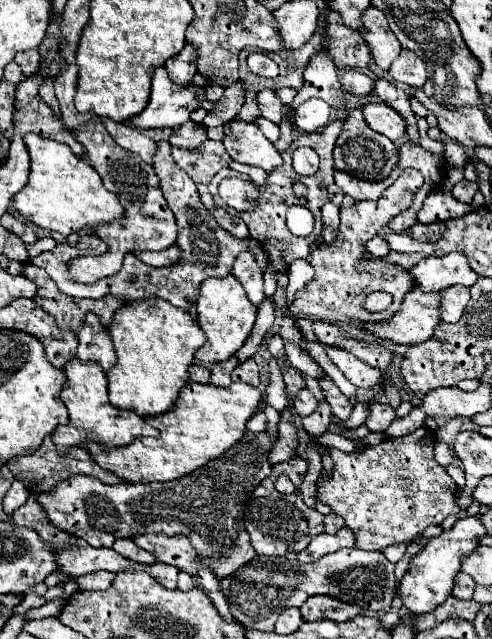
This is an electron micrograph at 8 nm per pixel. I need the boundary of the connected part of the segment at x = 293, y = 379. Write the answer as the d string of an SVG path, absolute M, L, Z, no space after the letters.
M288 365L288 371L284 373L284 383L286 383L286 389L288 389L290 399L294 399L294 395L304 387L302 375L300 375L292 365Z

